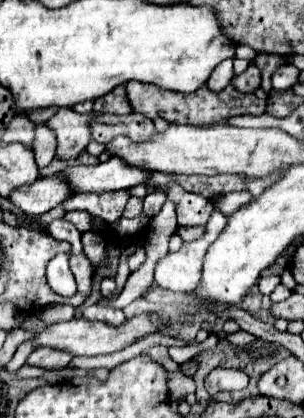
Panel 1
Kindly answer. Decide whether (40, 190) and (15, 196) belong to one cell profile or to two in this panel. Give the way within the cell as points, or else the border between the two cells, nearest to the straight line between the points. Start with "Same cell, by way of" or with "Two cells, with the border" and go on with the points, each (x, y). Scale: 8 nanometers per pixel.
Same cell, by way of (27, 199)

